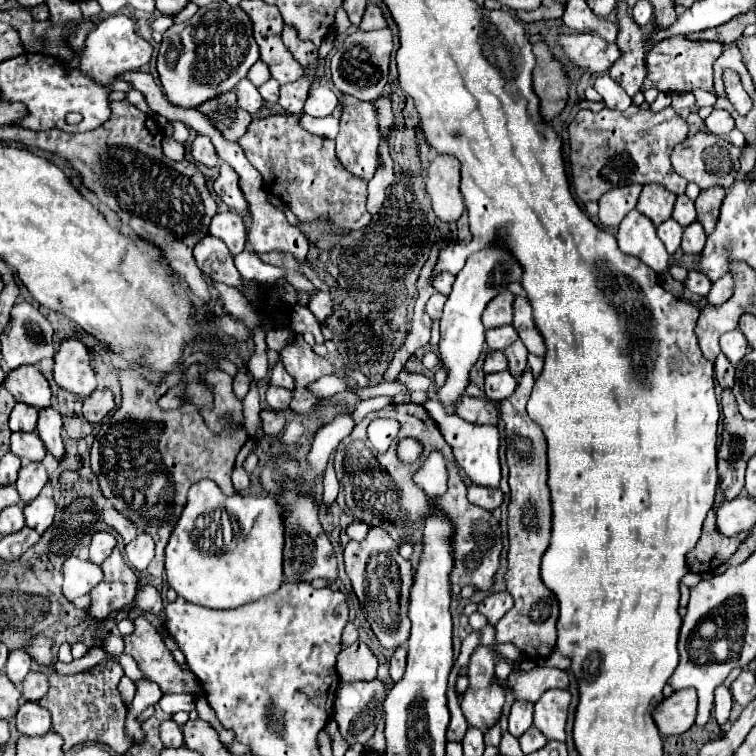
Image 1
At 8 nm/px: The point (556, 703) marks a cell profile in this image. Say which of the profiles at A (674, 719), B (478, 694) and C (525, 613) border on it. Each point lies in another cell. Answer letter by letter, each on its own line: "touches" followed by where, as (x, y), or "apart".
A: apart
B: apart
C: apart

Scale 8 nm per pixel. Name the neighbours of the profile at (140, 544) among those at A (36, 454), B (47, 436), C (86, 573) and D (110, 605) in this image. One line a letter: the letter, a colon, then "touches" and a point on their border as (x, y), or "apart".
A: apart
B: apart
C: apart
D: touches (132, 567)

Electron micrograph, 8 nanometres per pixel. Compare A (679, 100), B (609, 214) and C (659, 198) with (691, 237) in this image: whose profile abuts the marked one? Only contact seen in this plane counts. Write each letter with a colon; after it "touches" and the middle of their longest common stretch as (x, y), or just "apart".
A: apart
B: apart
C: apart

